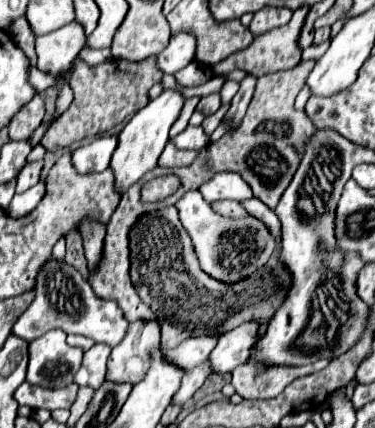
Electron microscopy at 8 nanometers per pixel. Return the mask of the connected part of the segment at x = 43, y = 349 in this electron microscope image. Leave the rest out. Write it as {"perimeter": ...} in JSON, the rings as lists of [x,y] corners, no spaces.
{"perimeter":[[[53,329],[39,339],[31,341],[29,365],[27,365],[27,381],[39,387],[65,387],[73,381],[83,351],[77,347],[67,347],[65,333]]]}

